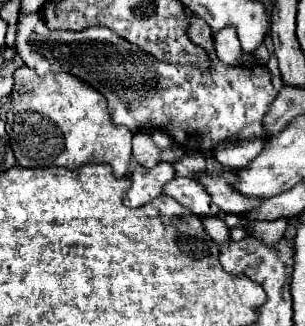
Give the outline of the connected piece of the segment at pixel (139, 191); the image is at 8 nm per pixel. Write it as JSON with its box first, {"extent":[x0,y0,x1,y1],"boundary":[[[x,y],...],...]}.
{"extent":[123,163,175,207],"boundary":[[[159,163],[153,169],[145,169],[137,165],[129,175],[131,187],[123,197],[123,203],[127,207],[141,207],[145,203],[151,203],[157,195],[161,195],[161,187],[173,177],[175,177],[175,169],[171,163]]]}

